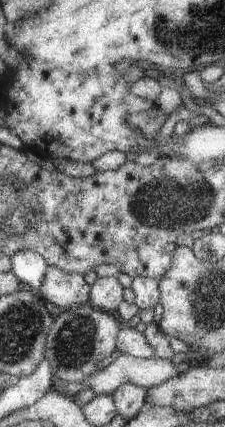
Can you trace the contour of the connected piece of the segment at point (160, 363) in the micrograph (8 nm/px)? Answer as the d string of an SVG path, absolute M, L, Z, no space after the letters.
M121 354L104 369L96 370L92 375L86 377L82 385L84 388L89 387L95 394L111 395L118 386L124 383L148 389L180 373L182 371L176 369L176 365L172 365L171 360L155 356L134 358Z

